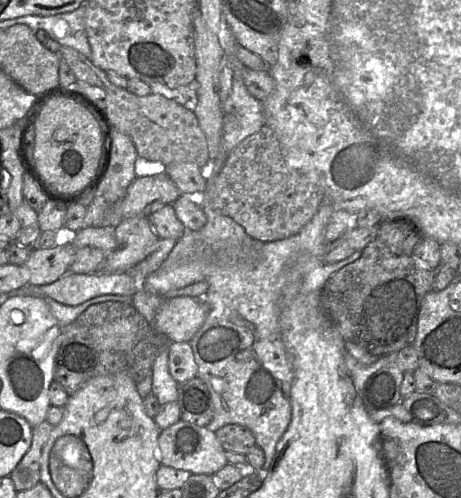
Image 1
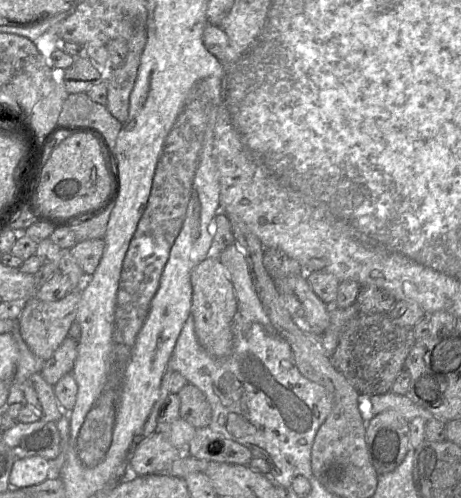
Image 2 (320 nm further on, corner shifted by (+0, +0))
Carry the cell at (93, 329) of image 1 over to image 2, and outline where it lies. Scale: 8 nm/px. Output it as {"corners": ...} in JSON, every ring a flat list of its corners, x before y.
{"corners":[[67,336,52,357,45,362,41,372,44,379,52,386,57,384,62,377,72,372,77,356,78,341]]}

